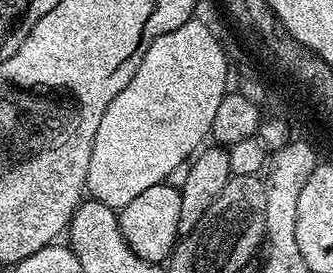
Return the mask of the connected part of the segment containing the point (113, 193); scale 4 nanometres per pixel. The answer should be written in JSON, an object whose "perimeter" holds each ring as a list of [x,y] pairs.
{"perimeter":[[[193,17],[152,42],[142,57],[142,65],[138,65],[134,77],[130,77],[130,85],[126,85],[126,89],[106,105],[98,133],[94,133],[94,149],[90,149],[86,188],[87,194],[99,203],[113,209],[130,205],[138,193],[150,189],[150,185],[165,182],[174,169],[187,164],[211,136],[214,113],[218,113],[218,105],[222,105],[222,97],[230,87],[228,59],[224,56],[219,37],[198,20]]]}

